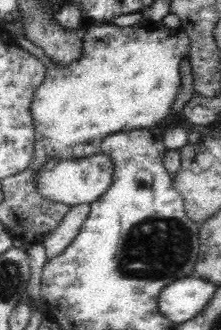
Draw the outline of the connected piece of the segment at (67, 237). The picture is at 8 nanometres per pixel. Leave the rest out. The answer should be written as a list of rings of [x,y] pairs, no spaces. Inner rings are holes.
[[[82,204],[72,207],[66,214],[62,224],[52,233],[46,233],[43,242],[48,259],[57,257],[65,251],[65,248],[76,238],[82,224],[86,221],[91,210],[90,204]]]

